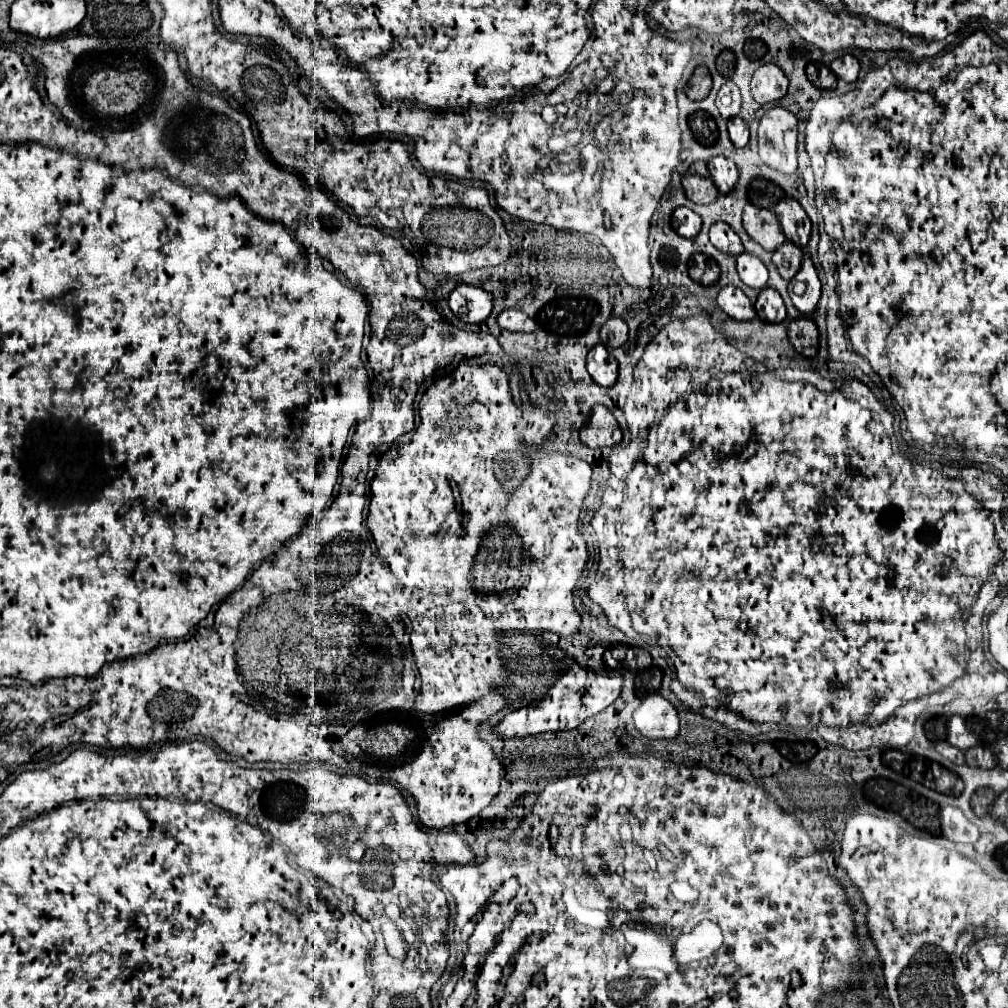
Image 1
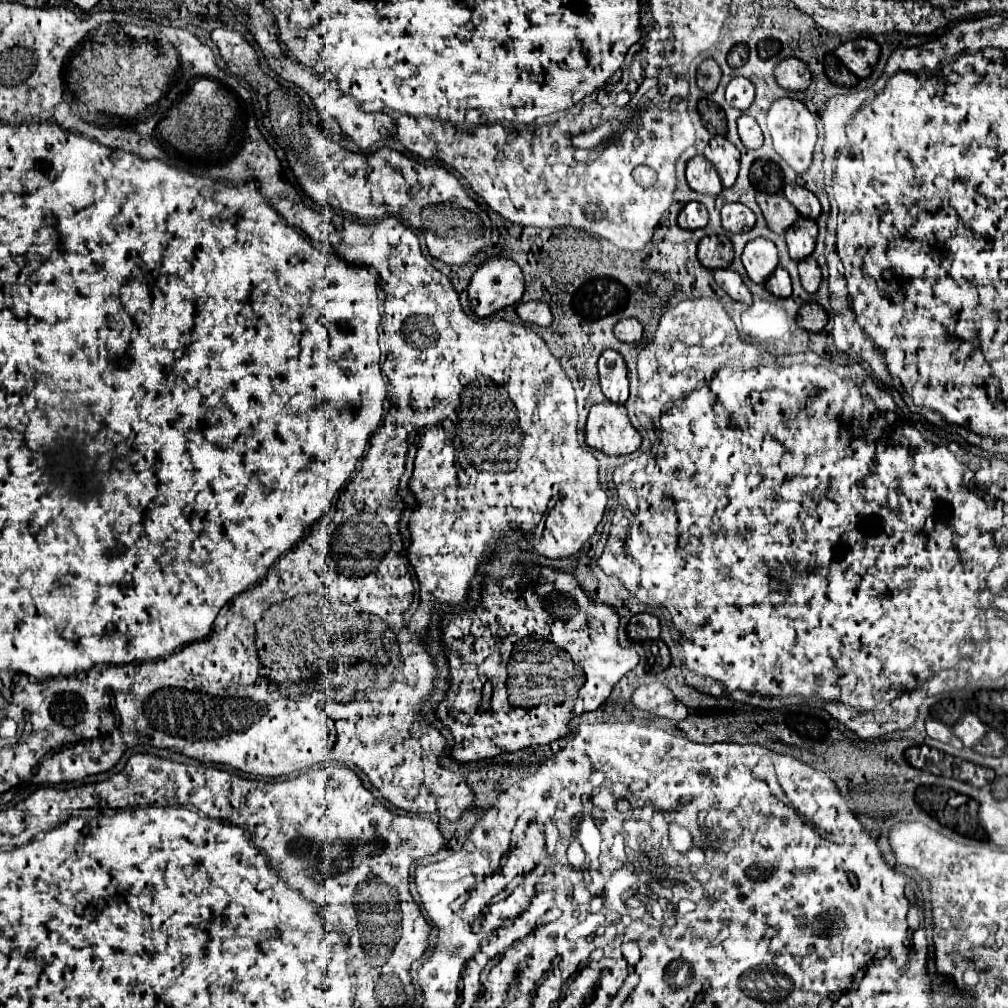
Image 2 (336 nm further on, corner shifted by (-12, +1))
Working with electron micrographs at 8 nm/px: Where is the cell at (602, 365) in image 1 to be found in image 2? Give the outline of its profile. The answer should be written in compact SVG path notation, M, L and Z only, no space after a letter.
M607 350L601 354L597 366L601 392L607 396L607 400L615 404L625 404L629 396L629 380L623 356L615 350Z

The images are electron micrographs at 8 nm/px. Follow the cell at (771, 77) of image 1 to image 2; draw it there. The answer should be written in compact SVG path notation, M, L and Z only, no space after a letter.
M785 58L775 68L775 78L781 88L807 90L811 84L811 72L799 58Z

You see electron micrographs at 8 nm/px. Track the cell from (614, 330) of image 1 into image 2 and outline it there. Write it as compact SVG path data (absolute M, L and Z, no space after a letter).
M625 318L615 324L615 336L621 342L637 342L643 336L643 326L635 318Z

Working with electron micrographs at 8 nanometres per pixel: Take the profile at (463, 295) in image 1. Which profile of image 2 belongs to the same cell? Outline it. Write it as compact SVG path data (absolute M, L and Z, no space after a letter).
M505 256L487 258L473 274L469 284L469 302L477 316L491 316L523 296L521 268Z

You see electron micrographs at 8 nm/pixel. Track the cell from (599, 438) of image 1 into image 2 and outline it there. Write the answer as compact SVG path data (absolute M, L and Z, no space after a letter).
M603 402L589 410L585 444L601 450L607 456L623 456L641 446L641 434L631 426L625 406Z

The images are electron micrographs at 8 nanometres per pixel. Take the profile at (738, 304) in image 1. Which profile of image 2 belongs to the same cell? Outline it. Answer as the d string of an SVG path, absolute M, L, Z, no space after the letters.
M727 268L727 270L713 270L713 276L715 276L715 282L737 302L743 302L743 304L751 304L751 292L749 288L745 286L745 282L741 280L739 274L735 274L733 268Z

